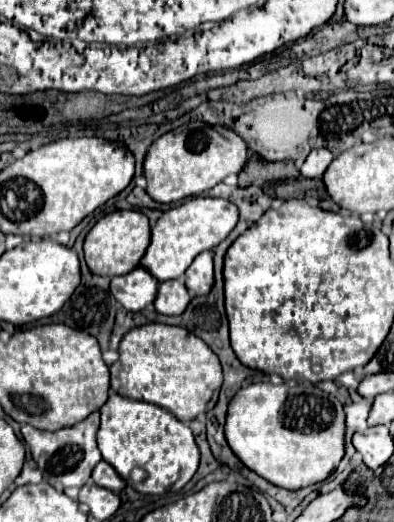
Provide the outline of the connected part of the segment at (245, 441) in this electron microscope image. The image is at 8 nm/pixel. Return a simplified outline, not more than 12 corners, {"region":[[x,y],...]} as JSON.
{"region":[[303,381],[229,403],[227,443],[283,489],[345,455],[343,403]]}

